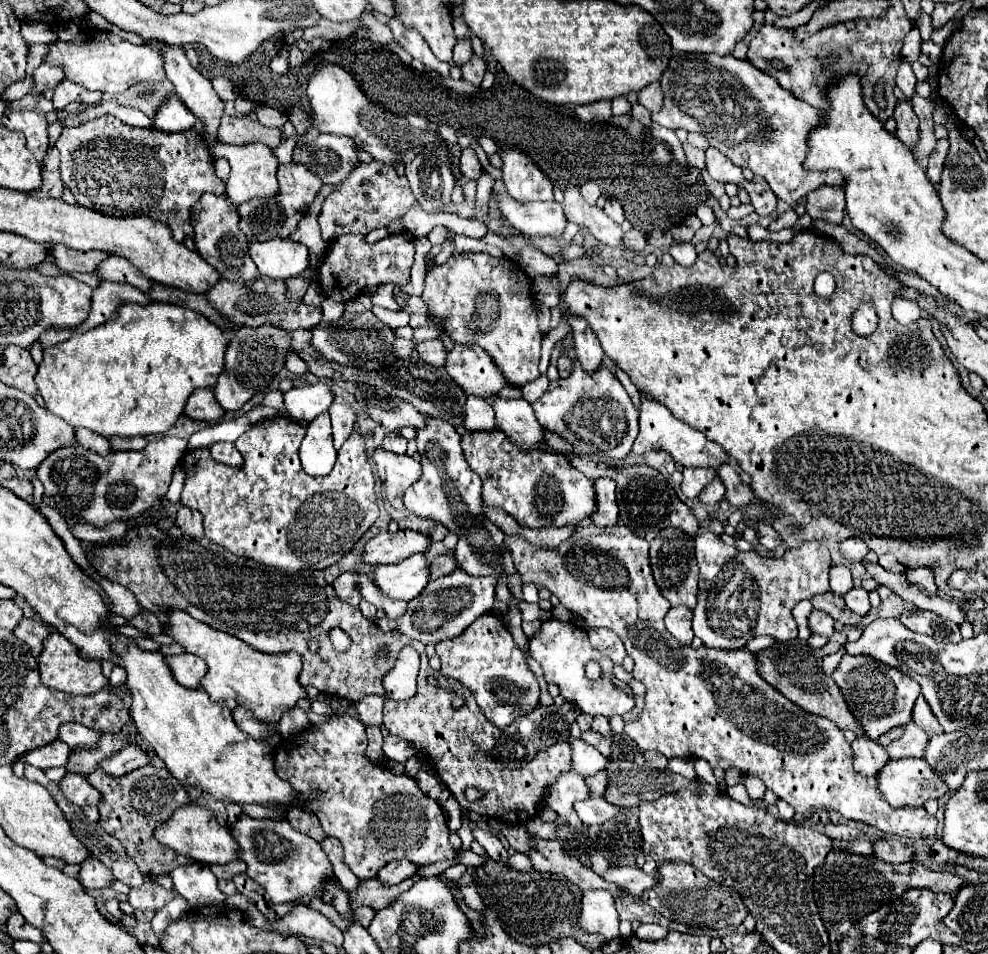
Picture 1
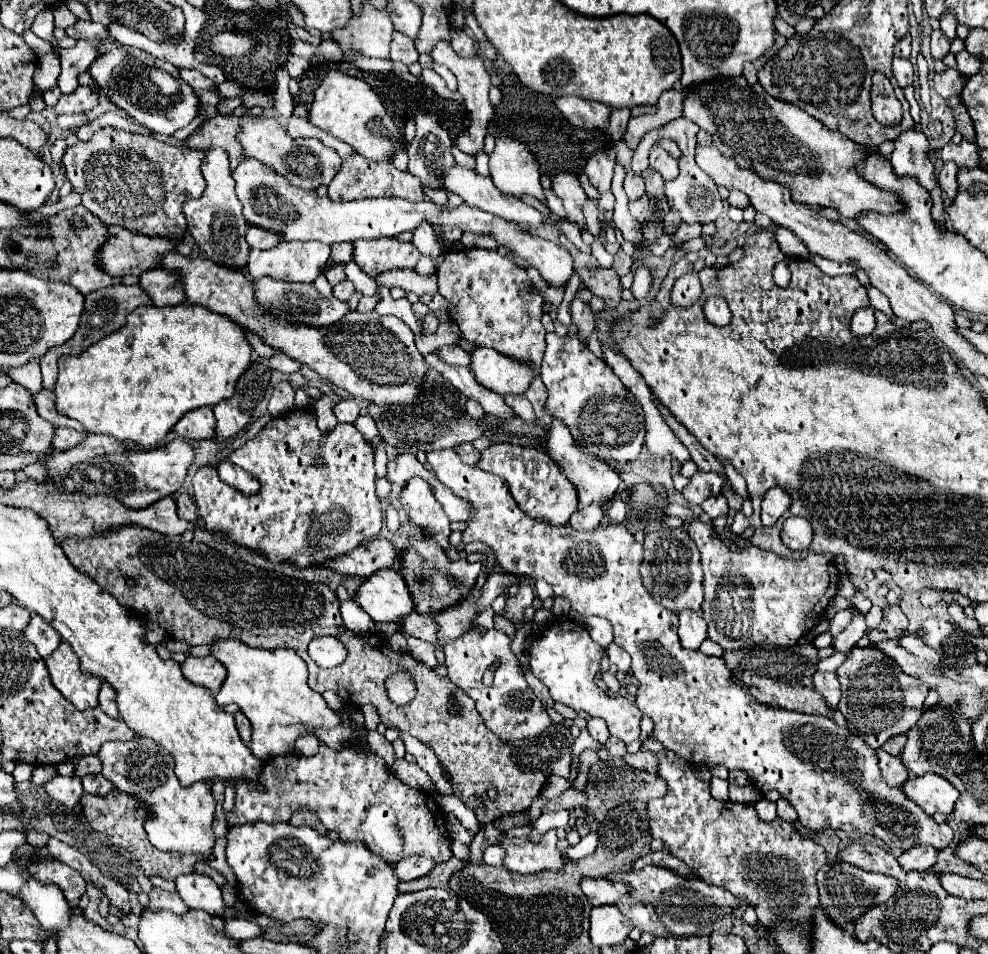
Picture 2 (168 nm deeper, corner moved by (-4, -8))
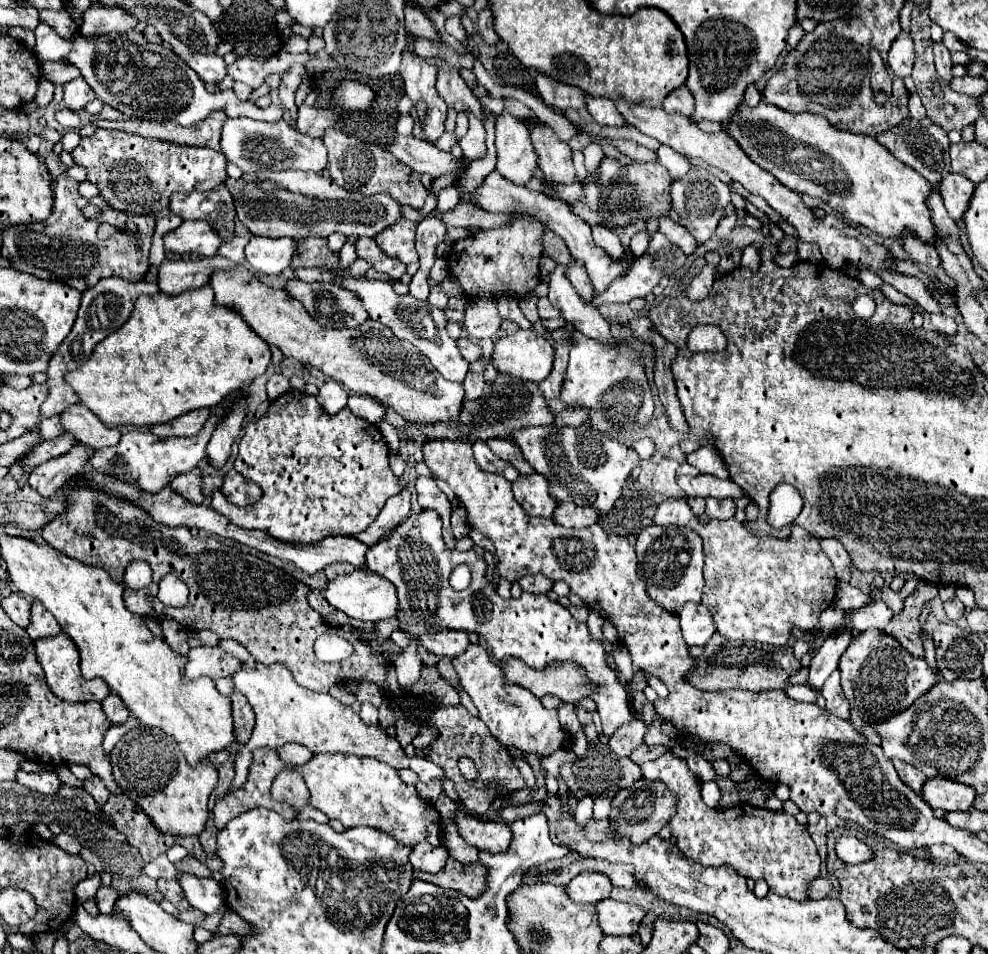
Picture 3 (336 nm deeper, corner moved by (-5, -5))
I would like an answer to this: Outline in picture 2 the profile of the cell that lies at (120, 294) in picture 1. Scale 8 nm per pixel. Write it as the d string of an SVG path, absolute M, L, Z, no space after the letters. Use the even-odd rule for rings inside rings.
M115 284L115 286L107 286L103 290L95 290L91 294L85 296L85 310L81 316L81 326L79 330L73 334L71 340L67 340L61 346L49 348L47 354L41 358L41 374L43 374L43 386L45 388L53 388L55 380L57 380L57 358L61 354L79 354L83 350L87 350L91 344L99 342L101 338L105 338L107 334L119 330L125 324L125 316L129 312L133 312L139 306L151 306L149 296L139 288L139 286L123 286L123 284Z

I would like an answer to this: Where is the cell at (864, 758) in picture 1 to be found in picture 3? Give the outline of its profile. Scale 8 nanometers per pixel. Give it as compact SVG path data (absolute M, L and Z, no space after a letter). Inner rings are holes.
M892 761L894 763L894 767L896 767L896 771L898 771L898 775L900 775L900 779L912 789L912 791L916 791L918 795L922 793L922 785L924 785L924 781L928 779L922 771L918 771L914 765L908 765L908 763L904 763L904 761Z

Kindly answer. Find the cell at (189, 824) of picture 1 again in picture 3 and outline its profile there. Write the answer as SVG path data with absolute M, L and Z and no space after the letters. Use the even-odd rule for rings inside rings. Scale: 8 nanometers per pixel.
M138 727L138 729L128 731L116 743L110 757L112 757L112 775L116 777L118 785L124 789L124 793L128 793L128 797L132 797L132 801L136 801L142 807L142 811L152 819L152 823L156 825L158 831L182 835L182 837L200 835L204 831L204 823L208 819L206 803L218 783L218 771L208 759L200 761L196 767L188 765L188 761L184 759L184 755L178 749L174 737L168 737L160 729L152 729L152 727Z

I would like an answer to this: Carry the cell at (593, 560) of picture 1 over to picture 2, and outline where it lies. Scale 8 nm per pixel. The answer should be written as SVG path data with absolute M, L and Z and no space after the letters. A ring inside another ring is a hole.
M433 450L427 454L427 462L435 468L437 472L437 478L447 486L451 488L457 496L469 500L473 506L475 506L475 516L467 522L467 528L463 532L463 542L469 544L469 542L485 542L487 546L493 548L495 556L497 556L497 562L499 566L505 570L505 572L511 572L511 574L525 574L525 576L531 576L533 580L545 580L553 586L553 594L555 598L565 598L571 602L571 608L583 616L601 616L601 618L607 618L613 626L613 634L615 634L615 642L627 650L631 654L631 670L635 674L635 678L639 680L639 690L637 690L637 706L643 714L651 716L651 720L655 722L655 728L653 732L649 734L649 738L661 742L661 746L665 750L671 750L675 752L677 756L681 756L683 760L687 762L695 762L695 764L701 764L701 766L725 766L727 770L743 770L747 772L747 776L753 780L753 784L761 790L761 792L769 792L769 790L777 790L799 814L799 822L809 828L809 830L825 830L825 828L833 828L833 830L843 830L843 832L863 832L863 834L871 834L879 840L883 840L887 846L895 846L895 848L901 848L901 850L907 850L911 848L913 844L929 844L937 850L949 846L949 842L953 840L953 830L951 826L947 824L937 824L931 816L927 816L913 800L907 800L907 796L903 796L901 788L893 788L893 786L887 786L881 776L879 776L879 766L877 766L877 760L875 760L875 750L869 748L867 744L863 744L863 740L859 740L857 736L853 736L847 728L841 728L837 726L831 718L827 716L811 716L811 714L799 714L799 712L789 712L789 710L783 710L783 708L773 708L769 704L763 704L759 700L755 700L755 696L751 696L749 688L743 684L743 680L739 680L735 674L729 672L727 664L723 662L723 658L715 658L715 656L705 656L701 654L699 650L685 650L681 648L679 644L679 636L677 636L677 626L679 626L679 620L677 620L677 614L673 614L671 610L663 608L661 604L657 604L651 594L647 592L647 588L643 586L641 582L641 574L639 574L639 568L641 568L641 560L643 560L643 546L635 540L635 536L625 528L625 526L617 526L617 524L607 524L607 526L599 526L591 532L575 532L571 526L563 526L563 528L555 528L555 526L549 526L545 524L543 520L533 520L529 516L525 516L515 500L511 498L509 490L507 490L507 482L495 474L489 474L489 472L483 472L481 468L477 466L467 466L459 460L459 456L453 452L453 450Z

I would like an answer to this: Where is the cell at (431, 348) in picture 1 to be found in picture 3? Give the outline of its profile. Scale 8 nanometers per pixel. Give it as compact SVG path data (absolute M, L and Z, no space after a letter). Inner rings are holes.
M458 339L458 345L460 345L460 353L462 353L462 357L464 357L466 361L470 361L470 363L482 359L482 355L484 355L482 349L480 349L478 345L474 345L472 341L468 341L468 339Z

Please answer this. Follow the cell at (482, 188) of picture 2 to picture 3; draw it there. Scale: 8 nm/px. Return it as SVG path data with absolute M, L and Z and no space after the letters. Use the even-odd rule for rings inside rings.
M396 135L386 145L386 151L392 153L398 159L398 163L414 169L416 173L428 173L432 175L432 179L456 171L462 163L462 159L454 159L450 153L436 149L428 141L404 135Z

